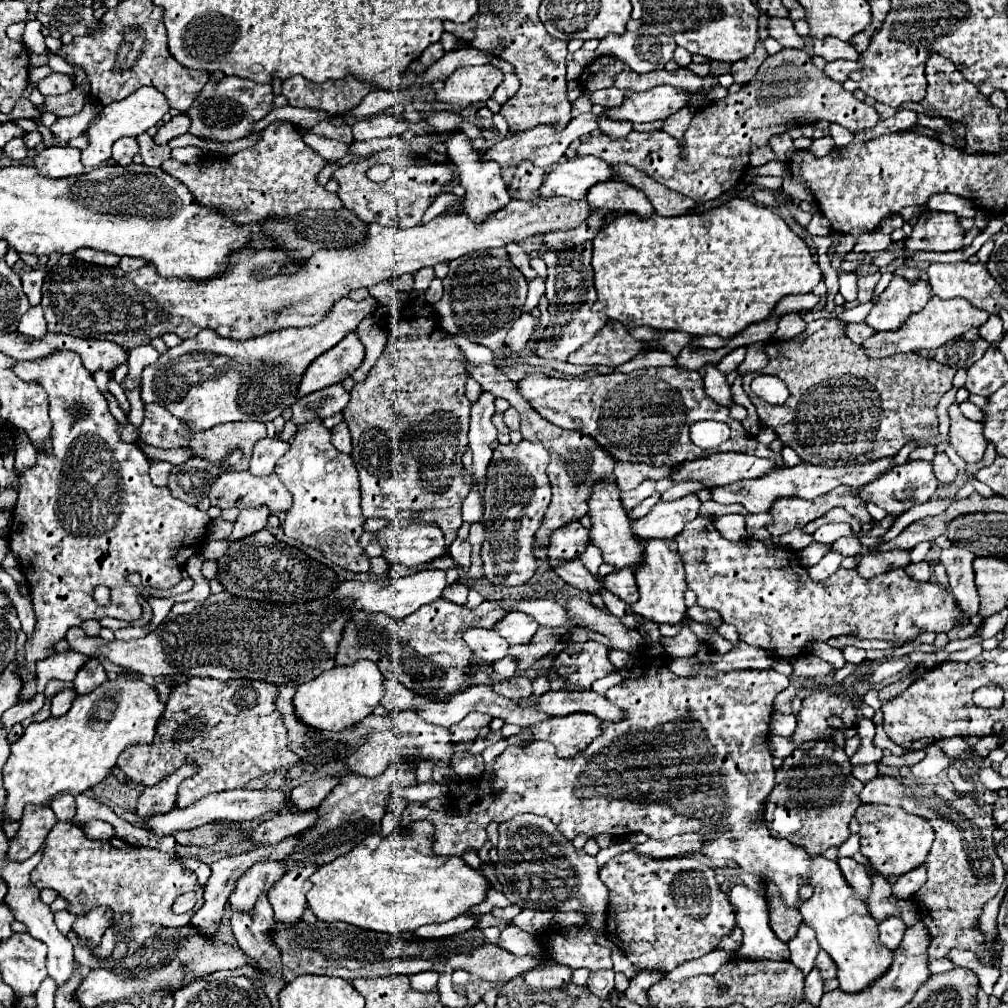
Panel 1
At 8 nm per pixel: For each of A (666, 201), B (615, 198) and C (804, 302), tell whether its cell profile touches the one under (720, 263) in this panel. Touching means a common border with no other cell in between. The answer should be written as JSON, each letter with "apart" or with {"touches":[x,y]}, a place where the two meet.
{"A":{"touches":[673,215]},"B":{"touches":[637,215]},"C":{"touches":[786,296]}}

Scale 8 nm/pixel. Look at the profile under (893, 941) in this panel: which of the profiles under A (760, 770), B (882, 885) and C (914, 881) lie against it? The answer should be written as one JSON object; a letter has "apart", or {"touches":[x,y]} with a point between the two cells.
{"A":{"touches":[881,941]},"B":{"touches":[898,917]},"C":"apart"}

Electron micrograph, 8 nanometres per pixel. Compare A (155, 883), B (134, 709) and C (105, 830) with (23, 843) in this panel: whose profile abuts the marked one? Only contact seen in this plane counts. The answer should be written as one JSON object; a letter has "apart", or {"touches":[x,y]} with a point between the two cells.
{"A":{"touches":[48,832]},"B":{"touches":[31,804]},"C":"apart"}

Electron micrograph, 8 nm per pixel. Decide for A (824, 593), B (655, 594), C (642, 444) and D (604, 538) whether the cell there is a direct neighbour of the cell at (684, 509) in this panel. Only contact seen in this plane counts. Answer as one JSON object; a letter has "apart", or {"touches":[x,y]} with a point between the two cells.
{"A":{"touches":[684,526]},"B":{"touches":[656,538]},"C":"apart","D":{"touches":[631,531]}}

